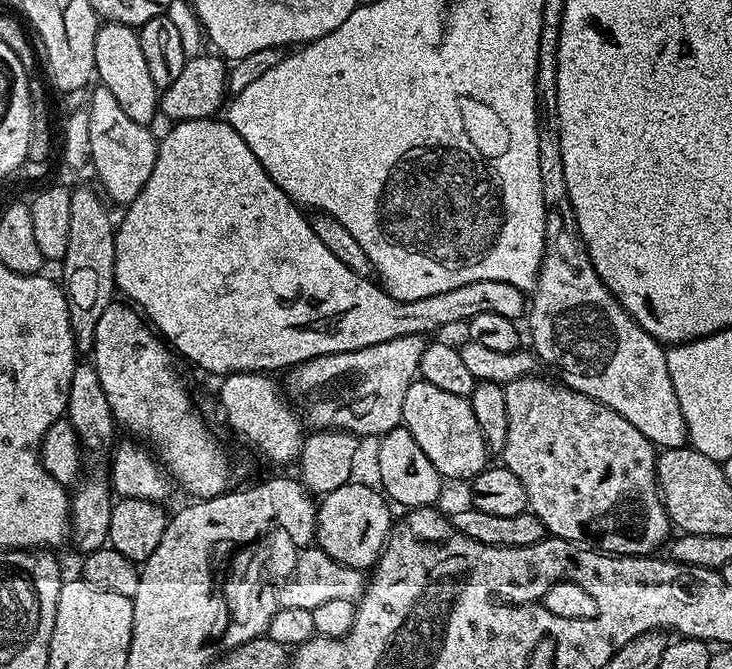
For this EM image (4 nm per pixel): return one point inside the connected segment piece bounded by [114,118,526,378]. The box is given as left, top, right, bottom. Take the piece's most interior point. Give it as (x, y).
(220, 261)

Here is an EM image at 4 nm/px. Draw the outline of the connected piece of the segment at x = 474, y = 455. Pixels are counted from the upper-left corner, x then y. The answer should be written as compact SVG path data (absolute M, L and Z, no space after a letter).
M419 378L413 380L410 390L406 390L406 402L402 402L403 427L414 434L414 442L422 446L422 454L430 458L430 462L440 471L441 477L448 480L471 481L483 468L489 467L490 453L486 442L482 438L482 430L478 430L478 422L474 418L471 403L458 394L449 394L447 390L438 390L438 386L430 386L430 382Z

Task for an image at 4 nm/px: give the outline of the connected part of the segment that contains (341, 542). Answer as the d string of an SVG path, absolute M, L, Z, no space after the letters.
M356 483L343 484L319 497L314 544L330 554L334 562L342 562L342 566L368 570L375 565L384 551L388 531L394 523L394 515L392 516L393 509L383 491L375 487L372 489L368 484Z

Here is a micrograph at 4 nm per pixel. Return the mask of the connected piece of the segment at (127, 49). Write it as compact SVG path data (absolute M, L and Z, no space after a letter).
M101 23L97 27L96 37L94 38L94 62L96 63L95 79L106 90L110 90L110 94L114 94L114 99L118 101L118 106L122 106L122 111L130 118L134 118L134 122L151 125L152 119L157 119L158 116L160 92L156 87L154 78L150 78L150 70L147 68L146 58L142 54L139 31L131 24Z

